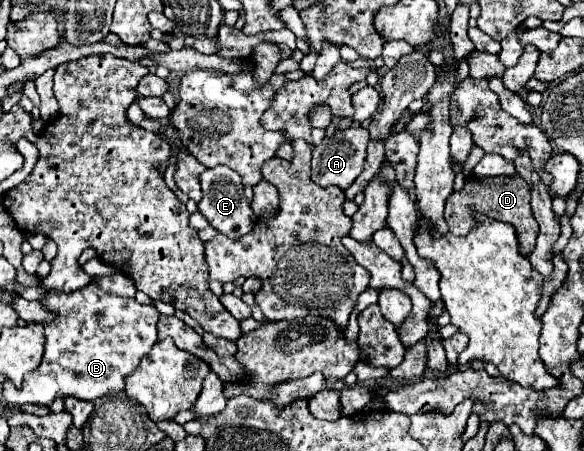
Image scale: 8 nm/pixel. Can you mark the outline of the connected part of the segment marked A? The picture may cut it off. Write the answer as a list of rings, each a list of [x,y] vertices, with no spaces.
[[[346,129],[342,135],[346,137],[342,137],[338,143],[322,141],[314,147],[312,179],[322,187],[338,185],[340,189],[348,189],[364,169],[368,131]]]

